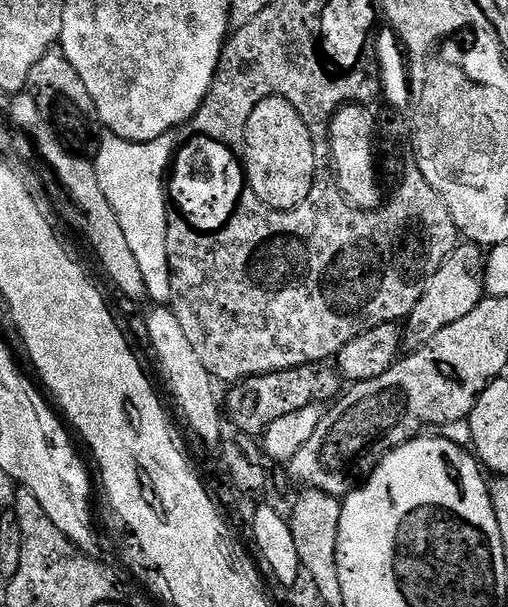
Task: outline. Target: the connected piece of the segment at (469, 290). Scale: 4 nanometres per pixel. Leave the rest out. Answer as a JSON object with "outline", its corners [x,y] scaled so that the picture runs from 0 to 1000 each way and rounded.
{"outline":[[[906,402],[900,404],[898,414],[874,430],[870,442],[854,448],[854,461],[839,468],[839,481],[831,481],[831,494],[823,494],[823,501],[791,537],[795,570],[805,578],[839,568],[846,560],[854,560],[854,554],[862,554],[862,547],[870,547],[870,540],[894,534],[894,527],[909,527],[909,521],[925,521],[925,514],[941,507],[941,501],[957,488],[955,430],[957,418],[947,407],[935,402]]]}

